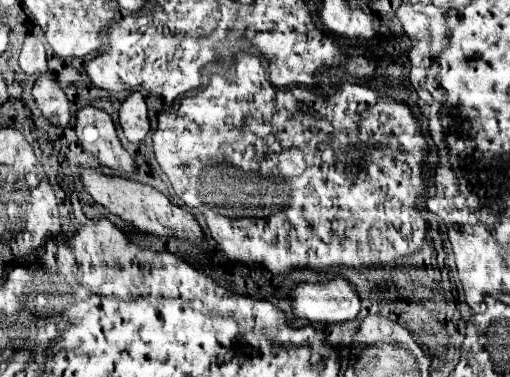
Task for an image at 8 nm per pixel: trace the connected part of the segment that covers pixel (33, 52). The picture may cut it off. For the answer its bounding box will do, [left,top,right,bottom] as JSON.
[20,34,48,76]

